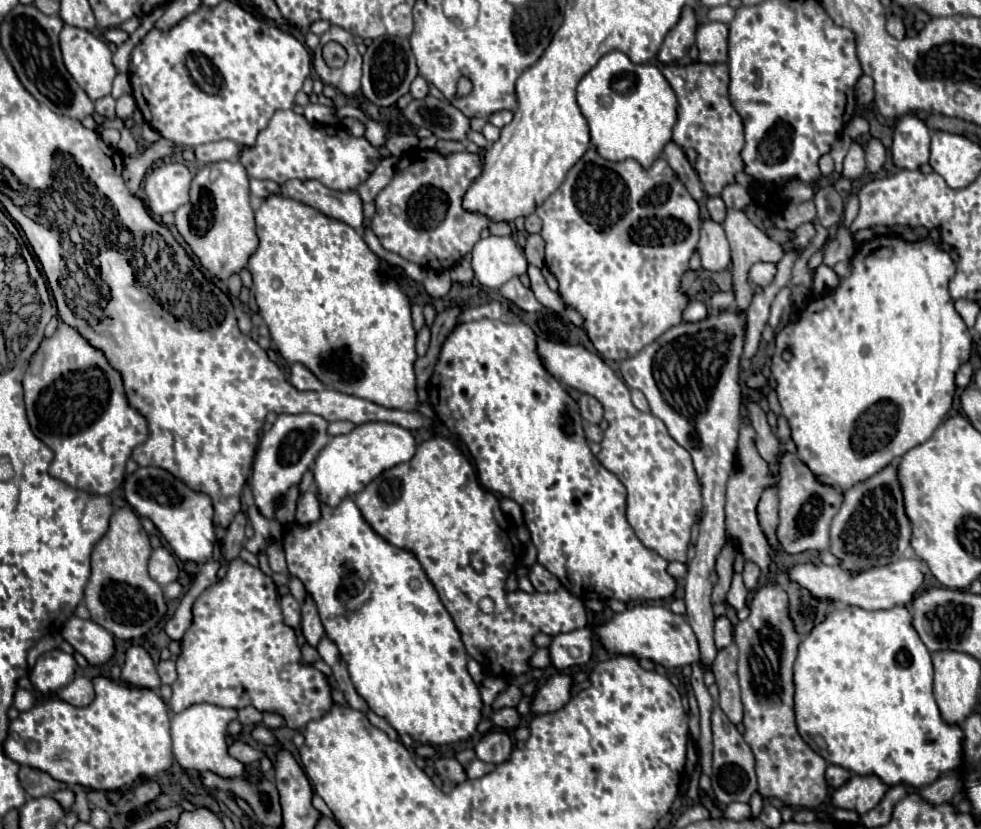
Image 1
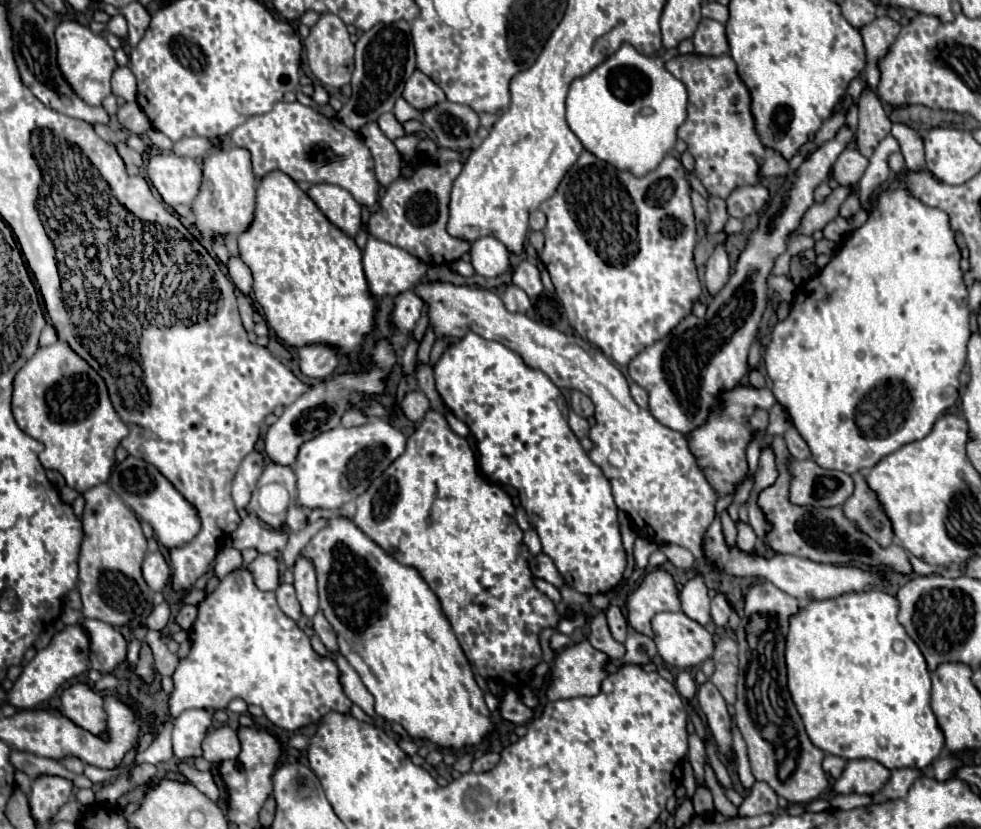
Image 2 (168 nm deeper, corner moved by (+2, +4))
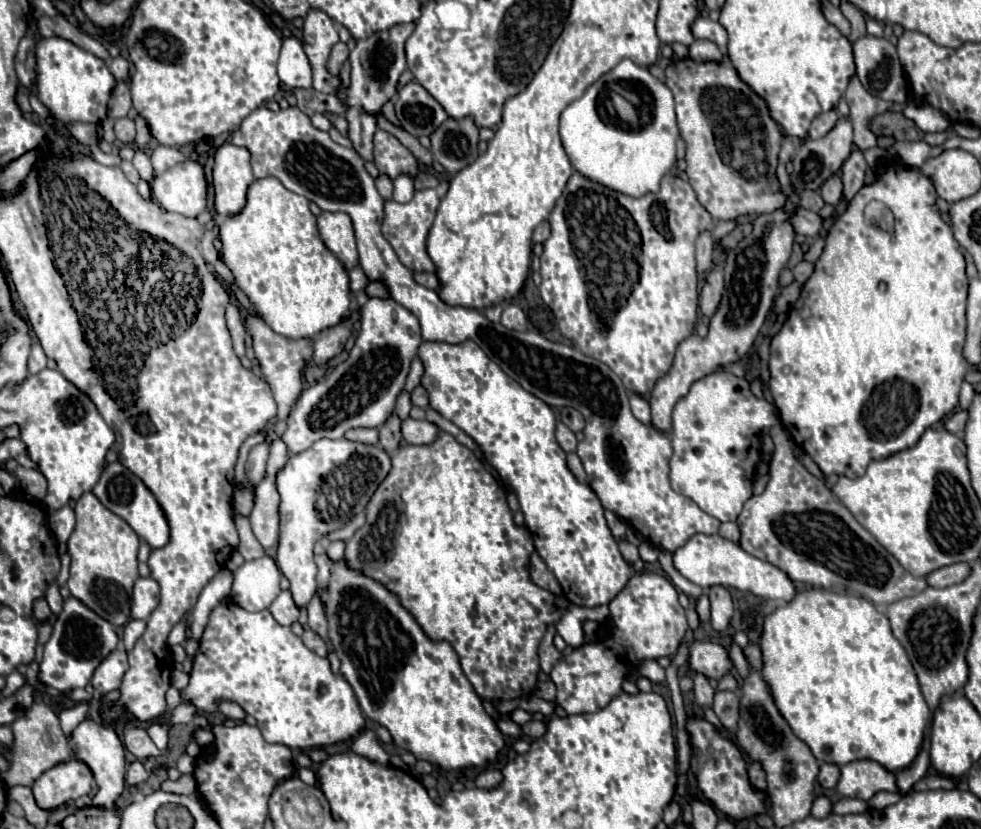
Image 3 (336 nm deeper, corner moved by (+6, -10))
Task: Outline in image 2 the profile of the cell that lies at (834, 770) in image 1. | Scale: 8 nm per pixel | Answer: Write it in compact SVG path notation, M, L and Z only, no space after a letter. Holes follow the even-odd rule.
M828 754L824 758L824 764L822 764L824 772L830 774L830 776L834 776L834 778L838 778L842 774L844 766L846 766L846 760L844 758L838 758L838 756L832 756L832 754Z

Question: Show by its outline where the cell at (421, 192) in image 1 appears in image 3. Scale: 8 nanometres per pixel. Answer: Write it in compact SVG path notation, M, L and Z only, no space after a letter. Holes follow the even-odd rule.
M442 180L438 188L424 188L414 194L414 198L406 204L398 204L388 200L384 204L384 222L382 222L382 236L394 248L398 260L412 272L436 272L436 264L430 260L426 250L426 236L432 228L432 220L436 218L436 210L444 194L448 192L448 182Z

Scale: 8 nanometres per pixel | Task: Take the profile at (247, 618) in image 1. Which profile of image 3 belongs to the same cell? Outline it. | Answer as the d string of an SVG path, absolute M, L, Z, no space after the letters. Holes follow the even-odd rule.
M230 598L222 600L210 614L208 626L202 634L196 664L190 672L190 684L180 690L182 700L196 706L198 712L216 712L220 702L236 702L242 710L256 718L266 742L284 744L288 748L308 750L348 740L364 726L364 716L350 684L330 670L328 658L316 656L304 642L286 626L280 626L268 610L248 612L234 604Z

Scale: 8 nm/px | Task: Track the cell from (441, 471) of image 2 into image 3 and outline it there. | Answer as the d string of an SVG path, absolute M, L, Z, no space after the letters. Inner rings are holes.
M440 432L438 438L432 444L422 444L422 446L406 444L392 456L392 470L386 476L386 480L378 486L378 490L374 492L374 496L370 498L370 502L366 506L366 524L360 530L356 530L356 534L346 542L344 558L352 568L362 570L366 576L382 582L388 590L392 590L400 598L402 606L408 608L414 614L414 618L418 620L422 630L432 640L450 642L452 648L456 650L456 654L460 658L460 664L462 664L462 670L464 670L466 678L470 680L470 684L474 686L476 694L480 698L496 702L496 700L514 700L514 698L520 698L520 696L530 696L534 692L538 672L540 672L538 652L536 652L538 644L540 644L542 636L546 634L546 626L556 624L558 618L562 616L562 610L554 608L554 594L538 588L530 580L528 562L530 562L532 552L534 552L532 536L526 530L526 526L516 526L514 524L512 512L510 512L508 502L506 502L506 492L502 490L496 476L474 456L472 450L468 450L464 444L456 442L456 438L450 436L448 432Z

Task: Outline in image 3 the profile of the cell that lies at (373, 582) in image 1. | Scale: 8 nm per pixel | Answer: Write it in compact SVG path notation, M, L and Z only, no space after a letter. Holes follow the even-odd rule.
M328 554L314 556L314 562L318 566L318 596L328 618L328 636L340 658L340 672L352 686L362 712L388 728L398 748L444 770L482 766L494 760L504 746L504 738L494 720L484 712L472 684L466 680L454 648L448 642L430 640L414 616L402 606L400 598L382 582L372 580L362 570L350 568L346 560L332 560Z

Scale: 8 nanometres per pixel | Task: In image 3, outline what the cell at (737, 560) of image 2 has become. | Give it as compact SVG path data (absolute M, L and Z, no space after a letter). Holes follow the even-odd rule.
M720 534L692 536L682 548L678 548L678 552L674 552L674 568L684 578L698 584L702 590L708 590L716 584L724 588L736 588L740 592L752 592L760 598L784 600L784 602L790 602L798 592L790 576L782 572L778 566L758 560L756 556L750 556L738 544L722 538Z

